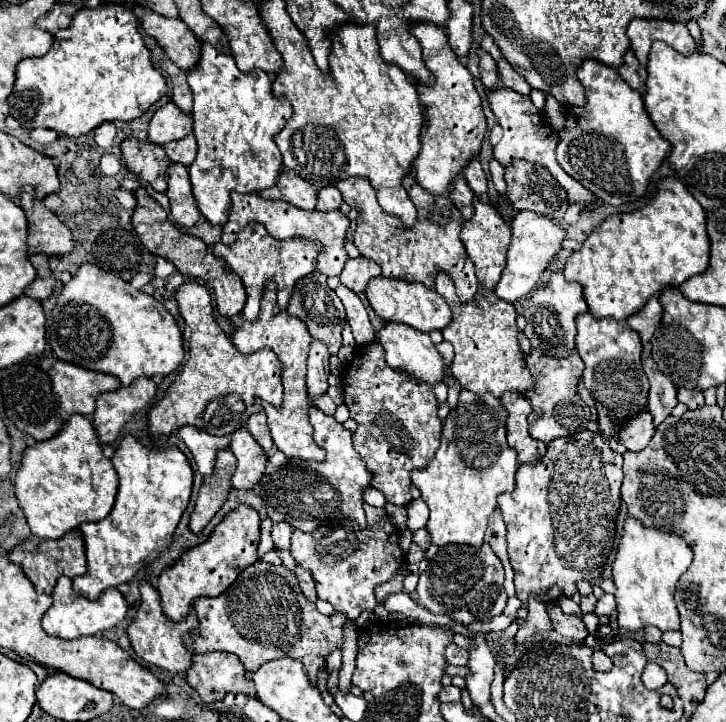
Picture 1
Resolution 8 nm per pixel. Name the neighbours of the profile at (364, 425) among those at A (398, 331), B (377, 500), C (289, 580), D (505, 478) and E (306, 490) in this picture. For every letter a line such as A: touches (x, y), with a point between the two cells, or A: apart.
A: touches (398, 368)
B: touches (380, 491)
C: apart
D: touches (431, 459)
E: touches (362, 459)

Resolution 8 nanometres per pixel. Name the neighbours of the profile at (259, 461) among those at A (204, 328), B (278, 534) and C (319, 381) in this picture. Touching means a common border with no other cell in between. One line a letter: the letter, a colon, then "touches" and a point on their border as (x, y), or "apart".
A: touches (237, 429)
B: apart
C: apart

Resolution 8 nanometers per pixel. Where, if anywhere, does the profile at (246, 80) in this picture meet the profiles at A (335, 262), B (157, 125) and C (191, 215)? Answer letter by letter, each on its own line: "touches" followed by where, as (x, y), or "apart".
A: touches (231, 201)
B: touches (192, 123)
C: touches (192, 193)

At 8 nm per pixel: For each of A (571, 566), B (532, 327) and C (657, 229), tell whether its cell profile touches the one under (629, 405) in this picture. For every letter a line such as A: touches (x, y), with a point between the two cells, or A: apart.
A: touches (601, 433)
B: touches (576, 328)
C: touches (605, 317)

